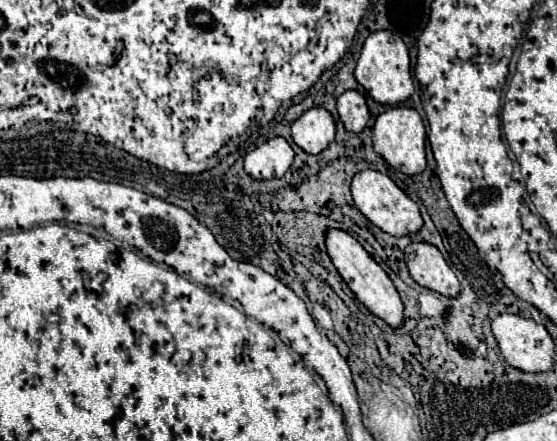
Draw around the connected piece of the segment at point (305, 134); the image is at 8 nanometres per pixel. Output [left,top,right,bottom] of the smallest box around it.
[291,108,335,154]

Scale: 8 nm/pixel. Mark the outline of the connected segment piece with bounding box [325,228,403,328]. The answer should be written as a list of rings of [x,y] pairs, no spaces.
[[[337,228],[327,230],[325,246],[327,246],[327,254],[329,254],[333,266],[337,268],[341,278],[347,282],[347,286],[353,290],[357,300],[361,304],[365,304],[375,316],[385,320],[389,326],[393,326],[393,328],[401,326],[401,322],[403,322],[401,298],[399,298],[393,282],[385,274],[385,270],[369,256],[369,252],[349,232],[343,232],[343,230],[337,230]]]

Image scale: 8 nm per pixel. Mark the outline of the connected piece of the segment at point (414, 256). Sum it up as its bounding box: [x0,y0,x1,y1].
[405,242,459,296]

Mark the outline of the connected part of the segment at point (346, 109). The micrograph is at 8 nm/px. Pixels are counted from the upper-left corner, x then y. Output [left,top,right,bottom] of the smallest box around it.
[337,90,369,132]

